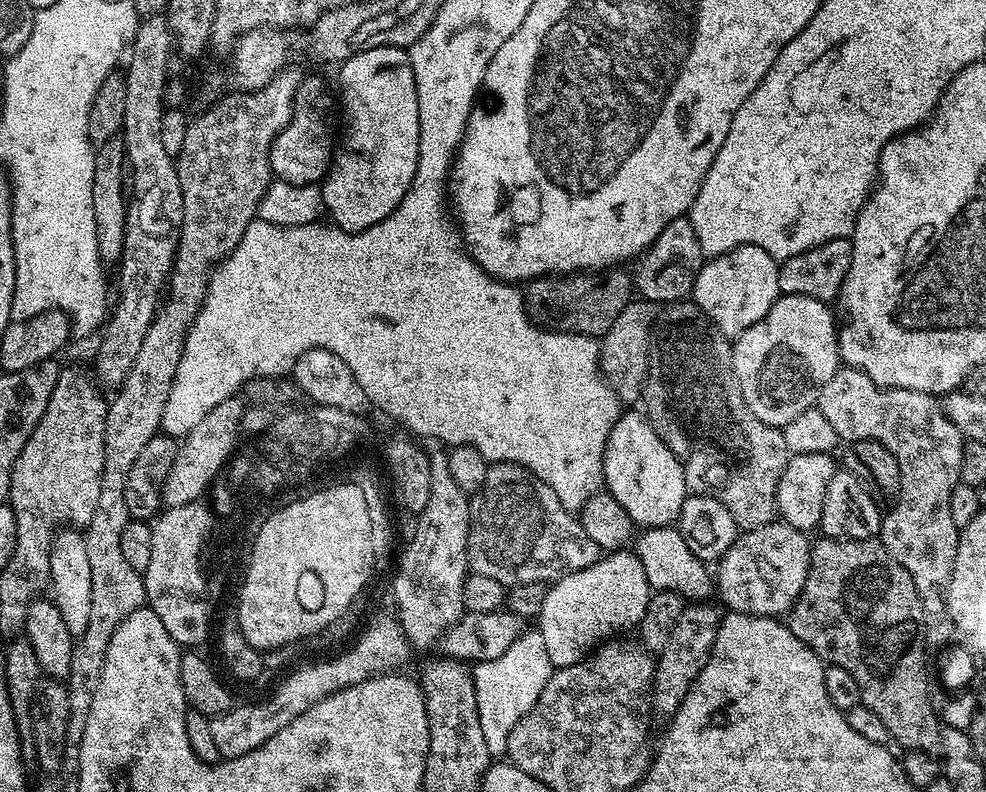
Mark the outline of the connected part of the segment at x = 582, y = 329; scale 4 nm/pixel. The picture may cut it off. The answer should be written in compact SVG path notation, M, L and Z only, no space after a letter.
M613 266L590 272L539 276L536 280L527 281L522 291L529 320L554 332L603 338L634 296L633 277L629 273L627 276L624 270Z

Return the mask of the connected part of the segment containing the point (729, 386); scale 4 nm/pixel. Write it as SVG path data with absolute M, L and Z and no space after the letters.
M695 302L669 304L657 315L656 324L652 327L652 345L648 347L648 381L644 387L642 404L645 404L643 407L646 409L647 418L657 432L658 438L677 456L678 462L684 468L685 486L689 493L697 496L709 496L716 498L718 502L722 502L726 506L726 510L730 510L730 514L734 516L736 527L740 530L766 526L777 519L776 491L778 490L778 482L782 478L782 470L786 470L786 462L790 455L786 446L786 438L781 429L754 418L754 414L748 405L745 389L742 387L735 370L732 369L732 344L729 337L722 335L712 325L710 318L706 318L706 314Z

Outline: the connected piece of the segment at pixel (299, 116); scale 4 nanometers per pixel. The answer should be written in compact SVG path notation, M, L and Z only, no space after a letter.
M304 76L300 81L298 90L292 99L292 117L290 122L274 138L270 150L270 166L275 179L290 182L294 186L307 184L319 185L327 174L334 155L334 140L332 144L332 111L337 111L338 104L334 99L334 92L328 89L328 84L320 76Z

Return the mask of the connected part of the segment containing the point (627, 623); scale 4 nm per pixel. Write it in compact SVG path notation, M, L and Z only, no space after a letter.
M623 548L605 553L584 570L553 581L538 617L538 630L554 668L574 665L622 630L644 620L652 589L635 552Z

